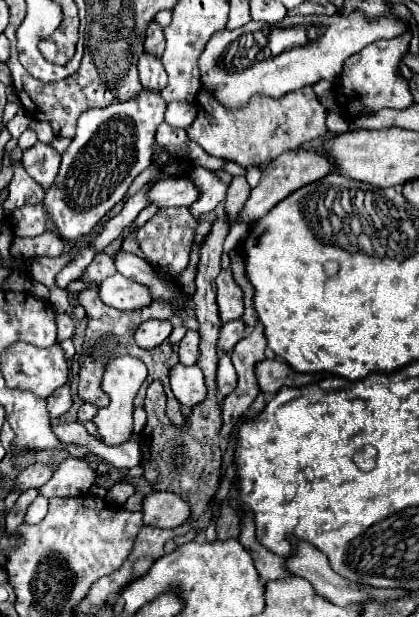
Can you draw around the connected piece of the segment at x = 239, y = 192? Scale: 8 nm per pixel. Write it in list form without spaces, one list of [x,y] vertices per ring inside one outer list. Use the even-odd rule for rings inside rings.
[[[234,177],[228,187],[228,195],[226,195],[226,203],[224,203],[226,219],[230,225],[236,223],[240,209],[244,209],[244,201],[248,201],[248,193],[250,193],[250,185],[246,183],[246,179]]]

